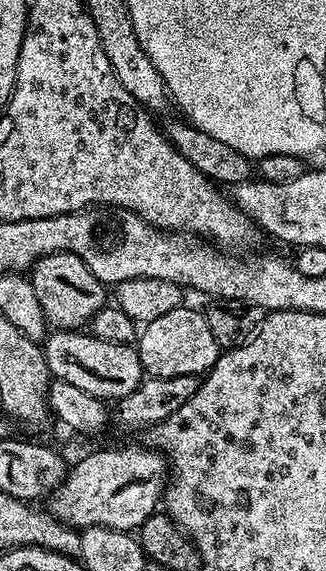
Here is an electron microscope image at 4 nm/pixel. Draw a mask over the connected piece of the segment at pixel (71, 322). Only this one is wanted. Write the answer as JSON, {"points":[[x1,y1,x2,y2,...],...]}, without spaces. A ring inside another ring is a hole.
{"points":[[57,252,40,258,34,263,29,278,32,290,36,290,36,298,40,301,40,310,44,310,44,318,51,329,85,329,90,319,107,307,107,285,101,284,96,274,92,274,92,270,88,270,76,254]]}

